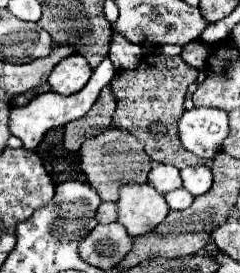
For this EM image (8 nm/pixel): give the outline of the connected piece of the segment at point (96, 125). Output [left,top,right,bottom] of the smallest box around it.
[65,85,117,151]

